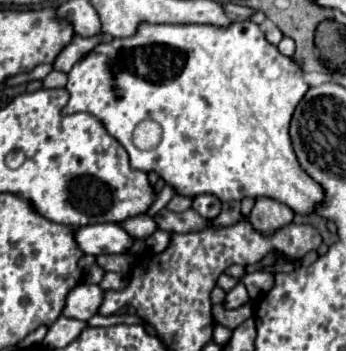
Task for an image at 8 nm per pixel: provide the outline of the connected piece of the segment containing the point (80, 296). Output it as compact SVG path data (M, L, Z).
M82 283L68 293L62 315L80 319L80 321L88 321L90 317L94 317L98 313L102 301L104 301L104 289L100 285Z

